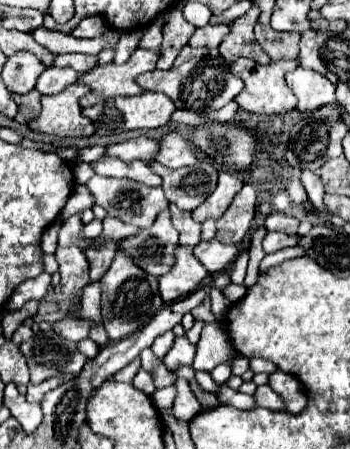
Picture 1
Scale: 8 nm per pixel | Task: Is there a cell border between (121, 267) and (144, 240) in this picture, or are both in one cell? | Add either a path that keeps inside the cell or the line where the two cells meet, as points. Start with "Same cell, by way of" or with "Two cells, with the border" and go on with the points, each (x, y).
Two cells, with the border (119, 248), (123, 248), (125, 253), (128, 253), (137, 262), (137, 265), (140, 265), (147, 273), (153, 274), (158, 278)

